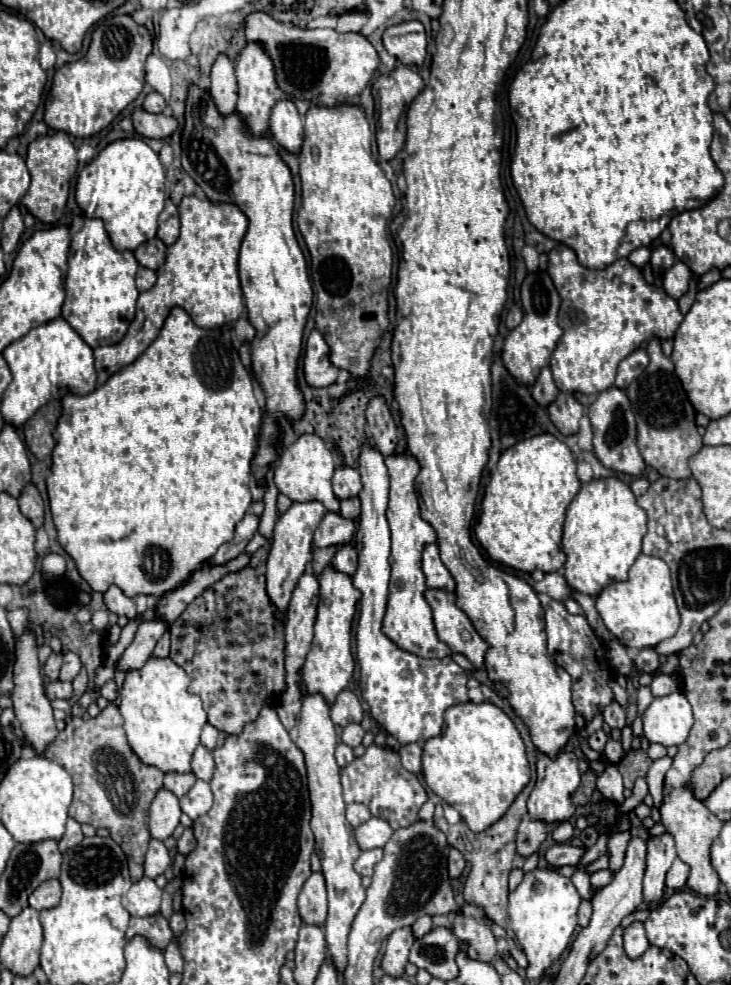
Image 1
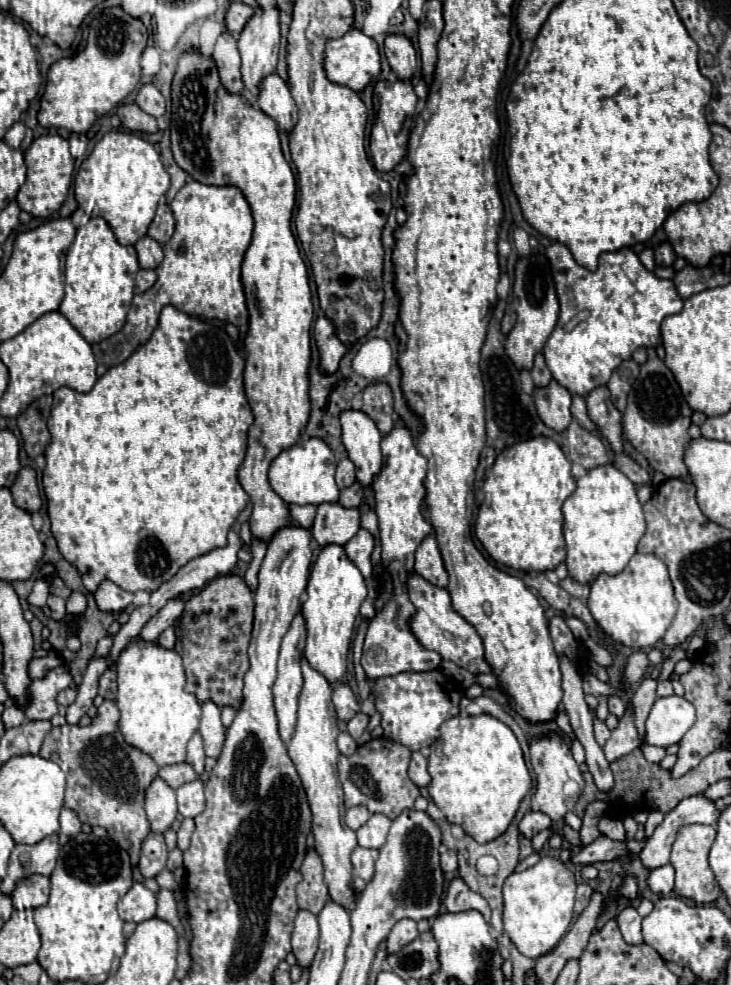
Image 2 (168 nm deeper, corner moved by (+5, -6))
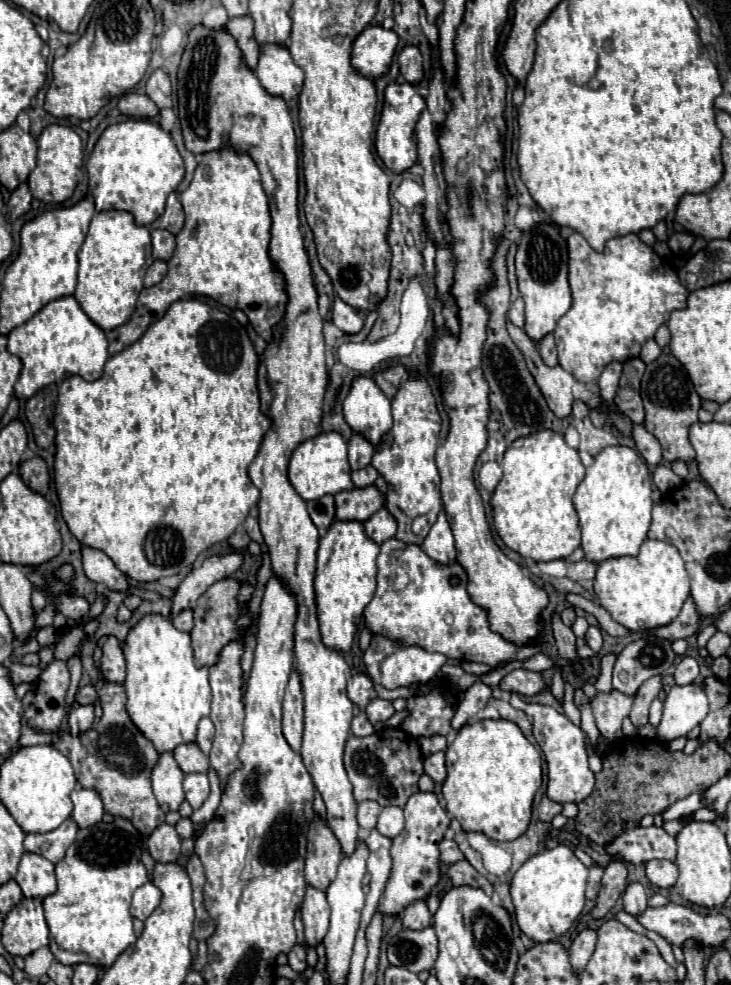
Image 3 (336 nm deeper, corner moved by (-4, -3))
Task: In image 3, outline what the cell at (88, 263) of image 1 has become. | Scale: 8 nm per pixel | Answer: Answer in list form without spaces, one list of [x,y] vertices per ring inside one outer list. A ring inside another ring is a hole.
[[[102,211],[92,217],[86,241],[78,253],[78,285],[76,301],[84,305],[84,313],[104,331],[112,331],[132,317],[142,279],[152,265],[152,243],[148,227],[138,227],[126,211]]]

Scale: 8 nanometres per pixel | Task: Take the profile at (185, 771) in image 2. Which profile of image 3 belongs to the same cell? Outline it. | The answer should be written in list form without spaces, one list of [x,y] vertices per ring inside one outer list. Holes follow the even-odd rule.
[[[184,743],[174,749],[174,759],[178,767],[188,775],[188,773],[206,773],[210,763],[208,757],[198,749],[196,743]]]

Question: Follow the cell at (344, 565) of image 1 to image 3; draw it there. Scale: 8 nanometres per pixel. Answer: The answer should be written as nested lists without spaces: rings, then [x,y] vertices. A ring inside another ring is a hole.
[[[380,509],[368,521],[364,521],[364,533],[366,533],[366,537],[370,541],[374,541],[374,543],[380,545],[386,539],[394,537],[394,533],[396,533],[396,521],[394,521],[394,517],[386,509]]]

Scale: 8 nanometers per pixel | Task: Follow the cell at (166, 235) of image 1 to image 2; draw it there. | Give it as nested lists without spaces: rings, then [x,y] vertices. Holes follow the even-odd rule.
[[[161,198],[159,208],[157,208],[157,214],[155,214],[155,218],[153,218],[147,234],[149,234],[153,240],[157,240],[159,244],[165,244],[165,242],[171,238],[173,228],[175,228],[173,212],[171,212],[171,208],[167,206],[165,198]]]

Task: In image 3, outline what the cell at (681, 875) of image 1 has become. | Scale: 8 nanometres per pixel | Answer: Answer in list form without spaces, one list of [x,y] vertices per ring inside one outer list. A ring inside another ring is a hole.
[[[654,859],[654,861],[646,863],[646,877],[650,879],[652,885],[656,885],[660,889],[670,889],[678,881],[678,867],[672,861]]]

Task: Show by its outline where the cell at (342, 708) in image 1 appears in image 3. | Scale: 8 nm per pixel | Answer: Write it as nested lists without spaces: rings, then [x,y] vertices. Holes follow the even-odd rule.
[[[362,673],[352,675],[352,677],[348,679],[348,699],[350,699],[354,705],[358,705],[360,709],[366,709],[366,705],[368,705],[372,699],[376,699],[374,683],[372,683],[366,675],[362,675]]]

